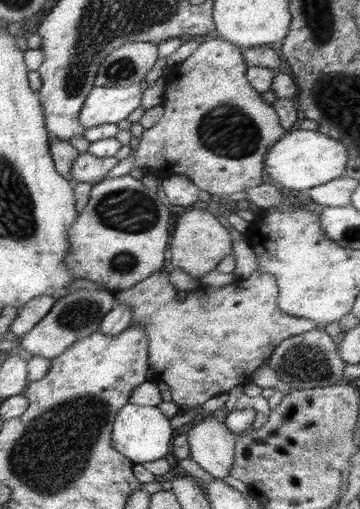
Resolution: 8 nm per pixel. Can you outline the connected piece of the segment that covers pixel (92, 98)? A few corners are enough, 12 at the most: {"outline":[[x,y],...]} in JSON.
{"outline":[[138,83],[94,85],[78,112],[83,129],[116,124],[140,106]]}

